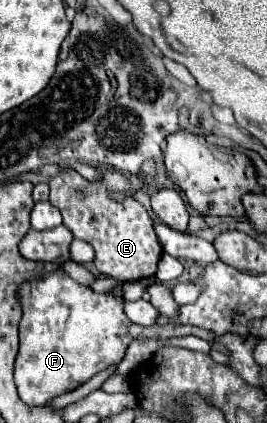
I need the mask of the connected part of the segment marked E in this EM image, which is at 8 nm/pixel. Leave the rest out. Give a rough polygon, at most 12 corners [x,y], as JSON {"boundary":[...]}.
{"boundary":[[63,171],[49,201],[117,281],[153,277],[163,253],[129,179]]}

